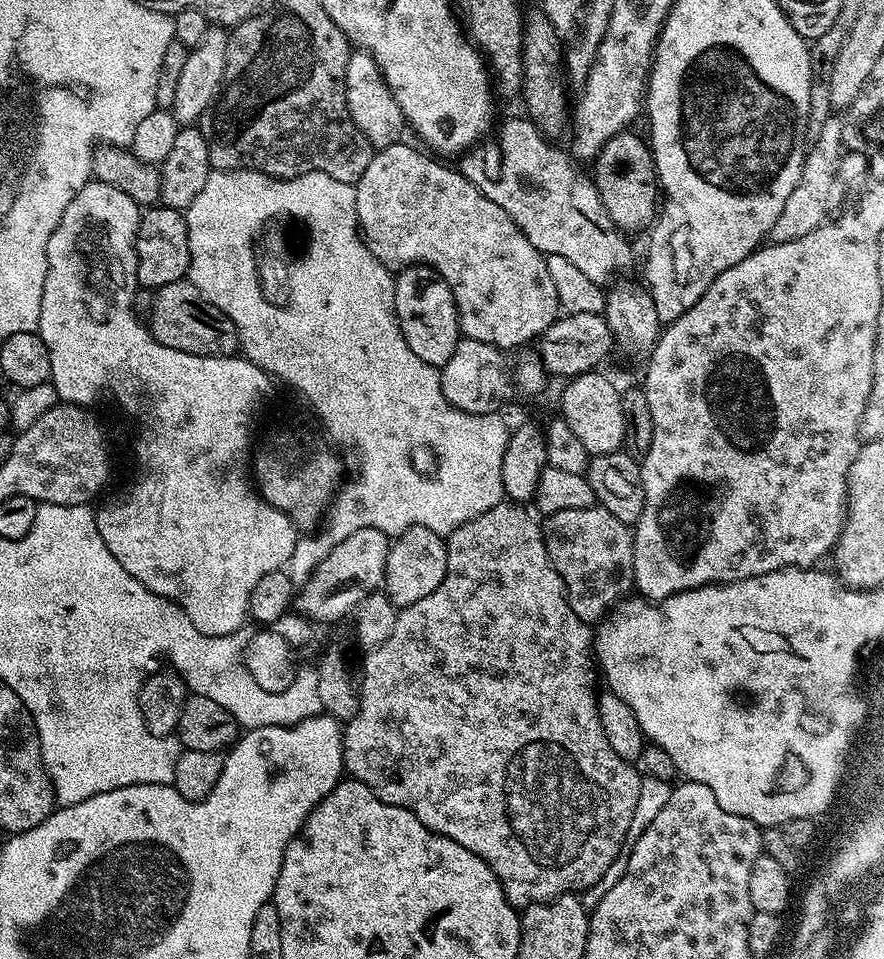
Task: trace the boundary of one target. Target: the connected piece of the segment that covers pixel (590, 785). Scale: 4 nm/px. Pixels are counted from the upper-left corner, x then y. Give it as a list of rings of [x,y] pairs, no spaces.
[[[501,502],[498,506],[486,510],[486,514],[482,514],[462,526],[458,526],[453,530],[452,535],[447,537],[446,578],[442,578],[442,582],[438,582],[438,590],[433,590],[431,594],[426,594],[426,598],[418,598],[418,602],[399,609],[396,614],[396,621],[394,622],[394,631],[390,633],[390,638],[386,638],[386,642],[382,642],[365,655],[368,657],[364,660],[364,677],[359,677],[358,680],[360,690],[358,714],[354,714],[354,718],[343,725],[345,773],[351,779],[365,784],[382,802],[413,812],[418,818],[418,822],[422,822],[422,826],[426,826],[431,832],[442,834],[446,838],[450,838],[454,842],[466,846],[466,850],[478,854],[478,858],[482,858],[482,862],[486,862],[492,867],[494,874],[498,878],[498,882],[502,886],[502,890],[506,894],[506,898],[511,902],[513,908],[517,910],[523,910],[529,908],[531,904],[541,904],[559,896],[582,894],[587,888],[594,886],[598,882],[598,878],[602,878],[602,874],[606,874],[606,869],[610,867],[610,862],[614,862],[614,858],[621,855],[623,848],[620,847],[623,844],[625,847],[626,841],[628,840],[630,818],[634,818],[634,806],[638,806],[638,790],[640,789],[641,778],[641,773],[631,763],[623,761],[622,758],[614,754],[613,750],[607,744],[606,736],[603,733],[602,722],[599,721],[599,707],[596,705],[598,695],[598,687],[596,688],[596,680],[598,684],[598,668],[594,663],[593,629],[589,625],[584,624],[582,618],[578,618],[578,614],[574,614],[574,610],[570,610],[568,591],[564,588],[564,583],[558,574],[558,570],[554,570],[554,566],[546,554],[544,533],[541,525],[538,523],[538,520],[536,524],[535,518],[537,519],[537,517],[531,511],[528,513],[524,508],[527,507],[521,506],[516,502]]]

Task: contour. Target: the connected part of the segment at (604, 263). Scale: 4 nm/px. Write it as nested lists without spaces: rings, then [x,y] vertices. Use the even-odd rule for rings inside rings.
[[[508,120],[500,128],[500,173],[497,176],[487,176],[484,164],[474,157],[464,160],[462,171],[474,187],[480,188],[490,202],[498,202],[508,217],[526,234],[530,246],[543,252],[545,257],[561,255],[572,262],[586,274],[595,284],[607,285],[611,276],[619,274],[623,268],[632,264],[632,248],[628,245],[629,237],[614,226],[610,214],[606,214],[606,206],[602,206],[602,198],[598,194],[591,175],[583,176],[574,163],[573,157],[567,151],[555,148],[553,141],[545,136],[531,120]]]

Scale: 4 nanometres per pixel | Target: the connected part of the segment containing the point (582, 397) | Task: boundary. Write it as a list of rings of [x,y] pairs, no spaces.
[[[593,370],[571,377],[560,396],[559,415],[581,439],[582,446],[586,446],[589,457],[619,452],[625,447],[626,418],[622,418],[621,389],[616,388],[615,382],[602,373],[603,371]]]

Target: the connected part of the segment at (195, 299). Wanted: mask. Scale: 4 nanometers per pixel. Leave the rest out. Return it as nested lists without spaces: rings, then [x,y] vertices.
[[[185,278],[178,282],[170,282],[166,286],[155,289],[153,298],[153,310],[146,317],[148,329],[152,337],[162,346],[170,346],[170,350],[178,350],[195,356],[235,356],[240,347],[240,335],[212,303],[203,296],[191,280]]]

